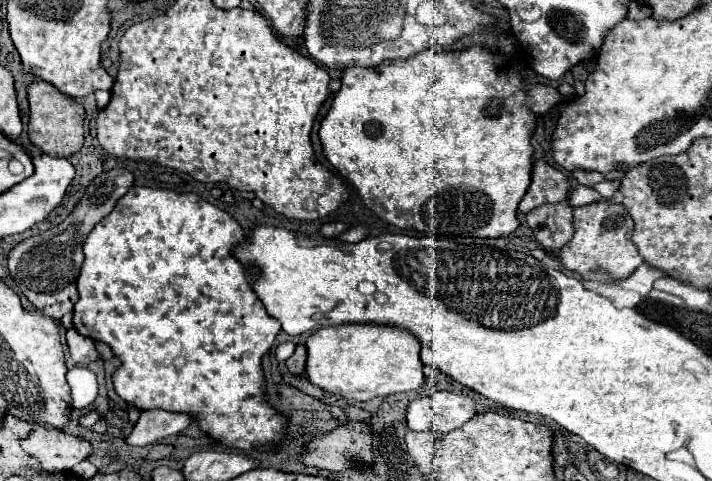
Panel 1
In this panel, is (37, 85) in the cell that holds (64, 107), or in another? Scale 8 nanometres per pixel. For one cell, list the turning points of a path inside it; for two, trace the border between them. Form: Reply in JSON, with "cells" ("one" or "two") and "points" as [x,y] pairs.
{"cells":"one","points":[[53,94]]}

